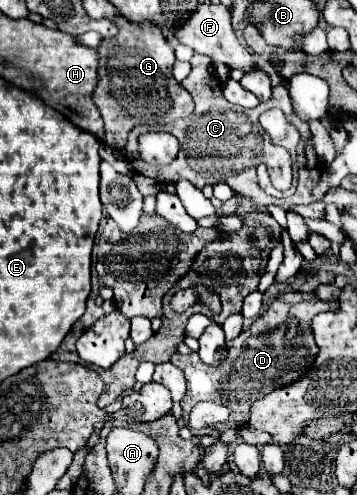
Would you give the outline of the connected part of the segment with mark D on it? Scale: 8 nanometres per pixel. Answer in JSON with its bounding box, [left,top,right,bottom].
[170,291,340,427]

